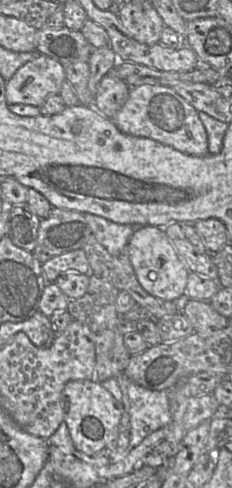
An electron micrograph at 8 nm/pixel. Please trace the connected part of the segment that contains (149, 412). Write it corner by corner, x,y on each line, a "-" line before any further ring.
131,380
126,388
130,400
130,443
127,449
133,449
148,435
169,424
170,402
165,390
151,390

